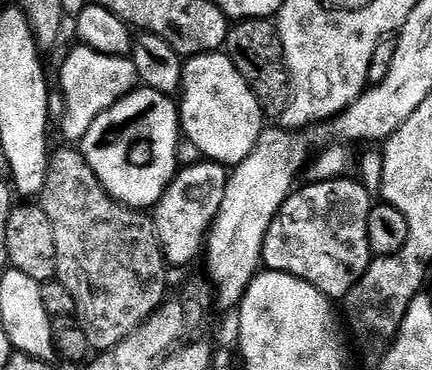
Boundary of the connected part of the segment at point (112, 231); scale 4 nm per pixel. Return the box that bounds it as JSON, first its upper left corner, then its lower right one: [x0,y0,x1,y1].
[38,148,166,351]

